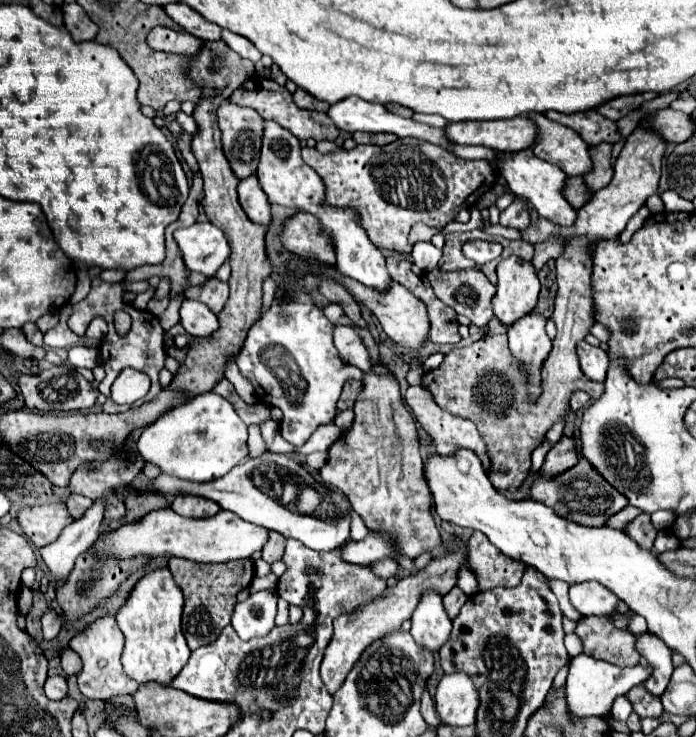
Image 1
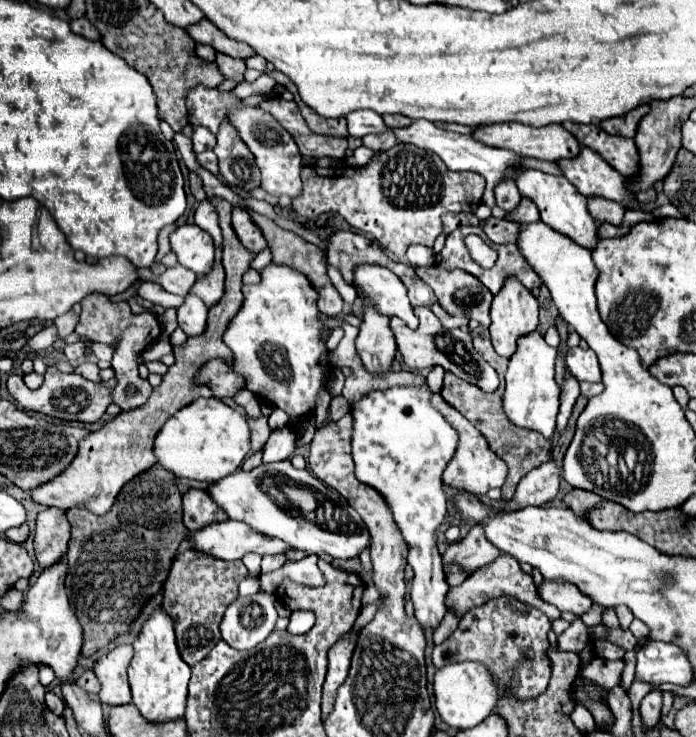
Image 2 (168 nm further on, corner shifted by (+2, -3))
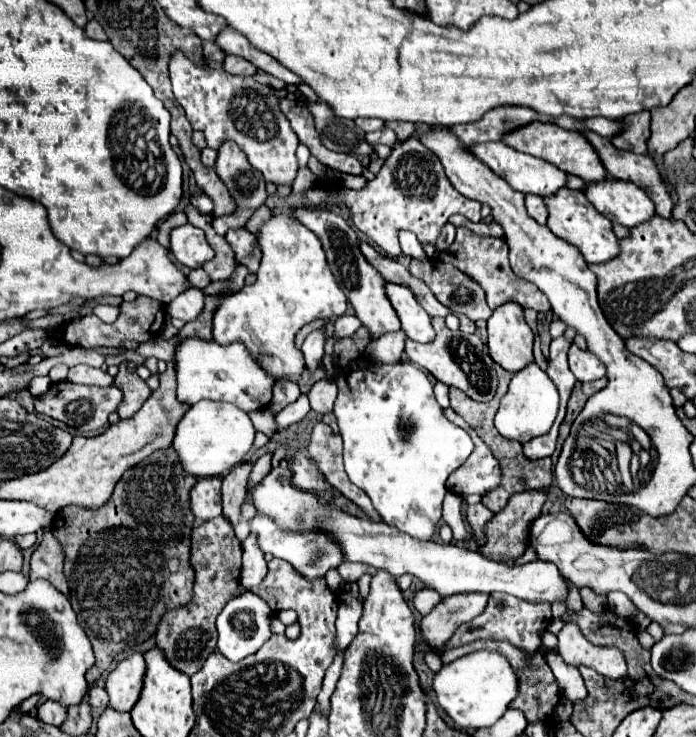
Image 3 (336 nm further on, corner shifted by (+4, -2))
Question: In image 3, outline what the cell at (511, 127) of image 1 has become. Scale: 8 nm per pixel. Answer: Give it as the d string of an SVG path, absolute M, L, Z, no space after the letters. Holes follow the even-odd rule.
M530 123L528 127L520 127L512 133L508 133L506 143L510 147L514 147L516 151L522 151L532 157L540 157L544 161L554 163L562 171L568 171L570 175L576 175L576 177L584 179L586 183L598 183L608 177L608 171L604 169L598 153L588 143L588 139L578 131L566 131L566 129L560 129L552 123Z

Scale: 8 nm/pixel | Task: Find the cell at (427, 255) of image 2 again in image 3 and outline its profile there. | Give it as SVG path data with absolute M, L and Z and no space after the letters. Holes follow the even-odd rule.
M402 231L402 233L400 233L400 245L402 245L402 253L404 253L404 255L414 257L414 259L426 259L426 255L424 255L424 251L422 251L422 245L420 245L420 241L416 239L414 233Z

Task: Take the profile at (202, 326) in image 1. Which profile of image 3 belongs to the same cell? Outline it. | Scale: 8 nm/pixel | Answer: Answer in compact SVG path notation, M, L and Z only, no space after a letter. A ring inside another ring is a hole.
M188 289L170 301L166 311L170 317L176 317L188 323L200 315L202 307L204 307L204 293L200 293L200 289Z

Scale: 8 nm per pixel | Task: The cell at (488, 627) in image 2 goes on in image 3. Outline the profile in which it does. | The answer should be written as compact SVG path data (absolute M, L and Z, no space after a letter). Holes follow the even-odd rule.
M492 593L488 599L488 605L486 605L486 611L480 617L460 625L456 629L456 635L452 635L446 649L460 647L464 643L472 643L474 639L500 639L500 641L512 643L520 651L526 651L526 655L532 655L532 653L536 653L536 647L542 645L540 633L548 629L550 621L552 621L550 603L530 603L530 601L516 599L512 595Z

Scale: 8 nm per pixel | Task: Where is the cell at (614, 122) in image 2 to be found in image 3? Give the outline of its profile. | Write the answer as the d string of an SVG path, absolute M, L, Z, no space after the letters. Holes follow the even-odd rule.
M642 111L636 115L626 117L624 121L624 135L616 135L612 145L622 151L632 153L648 153L648 139L650 139L650 111Z

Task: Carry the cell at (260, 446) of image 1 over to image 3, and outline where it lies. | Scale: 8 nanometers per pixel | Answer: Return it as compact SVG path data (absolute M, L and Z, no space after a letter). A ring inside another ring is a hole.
M242 463L236 469L232 469L222 483L222 503L224 503L224 517L236 525L240 515L240 505L246 497L246 481L252 471L252 465Z

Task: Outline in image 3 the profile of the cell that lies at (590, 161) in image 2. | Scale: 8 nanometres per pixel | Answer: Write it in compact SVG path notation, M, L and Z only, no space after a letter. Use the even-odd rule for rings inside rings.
M612 177L602 183L588 183L584 195L604 217L628 229L646 223L656 215L652 199L640 187Z

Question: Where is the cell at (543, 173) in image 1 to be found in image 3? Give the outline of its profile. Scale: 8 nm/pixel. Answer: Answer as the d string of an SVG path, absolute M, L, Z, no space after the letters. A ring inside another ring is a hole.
M564 189L560 191L560 195L556 195L556 199L544 199L544 201L548 203L548 211L550 211L548 229L560 239L574 245L582 253L586 263L606 263L616 255L620 255L618 237L612 231L612 223L594 209L594 205L584 197L582 191Z

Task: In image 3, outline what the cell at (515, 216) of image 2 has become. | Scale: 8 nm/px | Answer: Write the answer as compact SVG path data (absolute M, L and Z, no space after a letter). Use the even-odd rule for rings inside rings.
M528 195L528 197L526 197L526 209L528 209L528 215L534 217L540 225L546 225L548 209L546 209L544 199L540 199L540 197L536 197L536 195Z

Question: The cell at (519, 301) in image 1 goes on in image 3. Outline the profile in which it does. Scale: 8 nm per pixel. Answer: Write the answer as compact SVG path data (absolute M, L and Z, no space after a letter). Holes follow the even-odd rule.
M506 303L488 319L490 357L506 371L518 373L534 361L534 333L524 321L522 307Z

